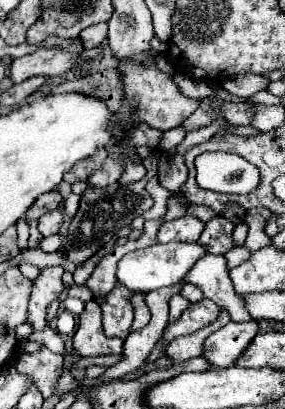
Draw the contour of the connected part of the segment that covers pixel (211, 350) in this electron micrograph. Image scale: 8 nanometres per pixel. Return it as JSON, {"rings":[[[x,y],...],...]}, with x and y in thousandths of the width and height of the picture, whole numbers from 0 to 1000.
{"rings":[[[804,785],[789,800],[740,814],[719,834],[712,873],[747,897],[804,897],[902,819],[902,785]]]}

